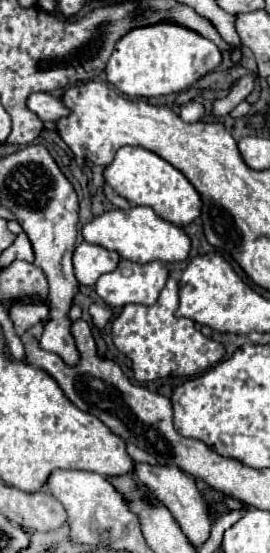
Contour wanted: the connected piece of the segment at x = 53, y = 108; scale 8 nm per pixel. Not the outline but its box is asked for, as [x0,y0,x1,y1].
[28,93,70,123]

